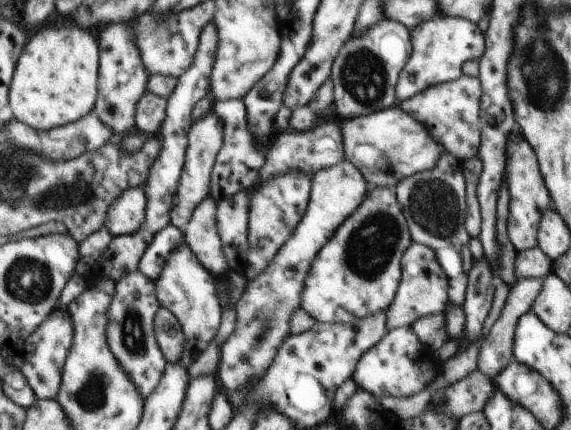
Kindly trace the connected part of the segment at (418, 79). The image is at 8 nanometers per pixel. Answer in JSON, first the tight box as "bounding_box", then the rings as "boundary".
{"bounding_box":[395,16,484,103],"boundary":[[[438,16],[409,29],[408,34],[412,54],[395,86],[397,103],[410,100],[427,88],[458,80],[463,75],[463,64],[479,61],[484,54],[484,34],[478,24],[460,17]]]}

